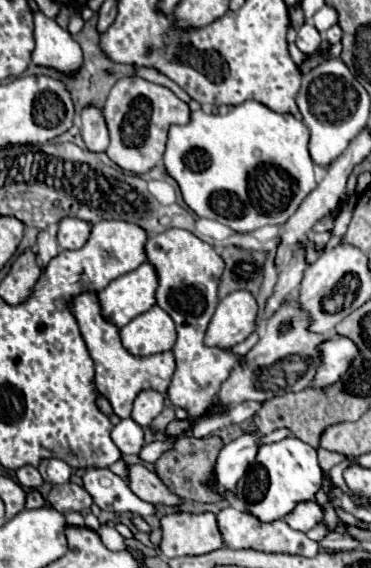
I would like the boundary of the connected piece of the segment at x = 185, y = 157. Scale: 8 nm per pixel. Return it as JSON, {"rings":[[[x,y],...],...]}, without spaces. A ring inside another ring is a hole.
{"rings":[[[248,100],[222,114],[192,112],[188,124],[174,124],[168,130],[164,152],[166,172],[178,182],[184,202],[200,216],[212,218],[236,232],[254,232],[268,224],[284,224],[302,200],[314,190],[314,164],[308,154],[308,128],[292,114],[278,114],[268,106]]]}

